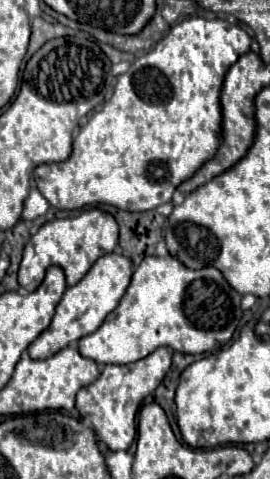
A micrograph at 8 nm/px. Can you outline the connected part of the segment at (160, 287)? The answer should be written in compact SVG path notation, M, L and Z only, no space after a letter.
M166 255L166 257L146 257L134 271L132 281L120 299L118 307L104 319L104 323L90 335L82 337L78 343L78 349L82 357L88 357L96 363L114 363L114 365L126 365L134 363L146 355L150 355L156 347L172 347L180 353L200 355L210 353L226 345L236 327L242 319L240 309L240 293L234 291L228 281L222 277L222 273L214 267L204 269L188 269L178 257Z

